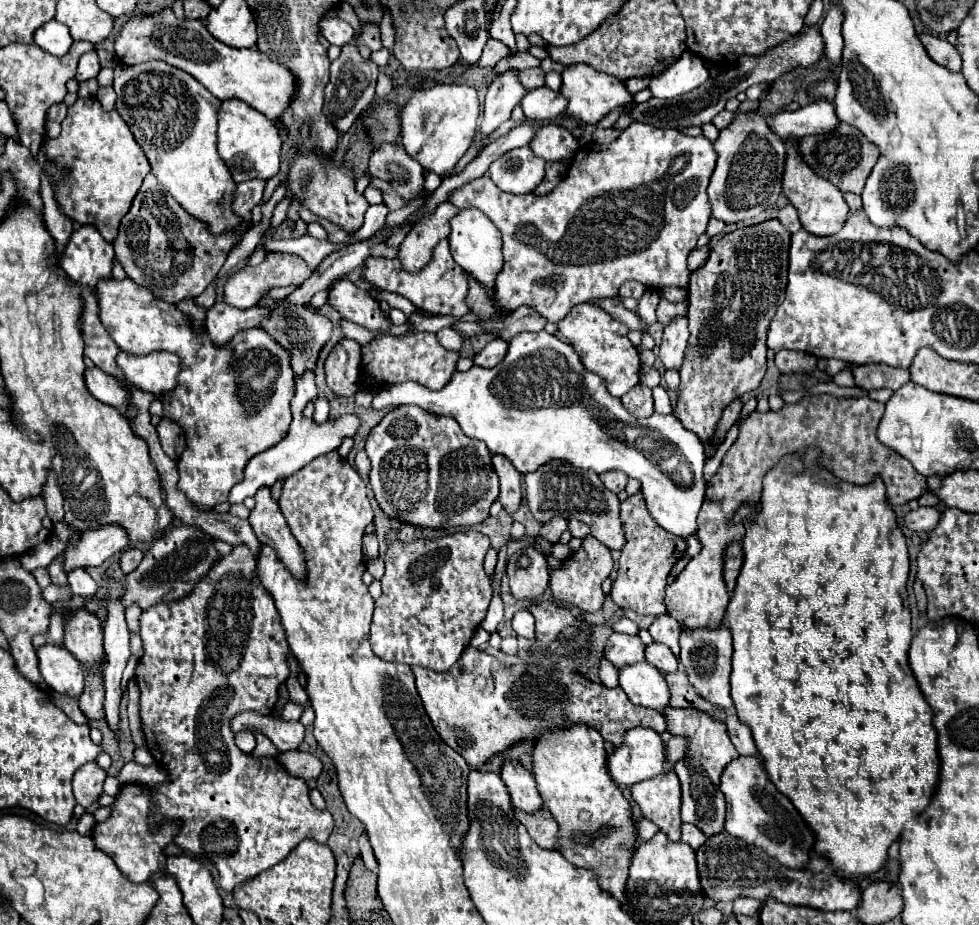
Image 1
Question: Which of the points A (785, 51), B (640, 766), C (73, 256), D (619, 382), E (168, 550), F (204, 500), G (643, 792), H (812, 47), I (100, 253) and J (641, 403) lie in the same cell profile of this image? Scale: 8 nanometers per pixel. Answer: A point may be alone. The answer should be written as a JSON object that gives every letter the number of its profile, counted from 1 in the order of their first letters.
{"A":1,"B":2,"C":3,"D":4,"E":5,"F":6,"G":7,"H":1,"I":3,"J":8}

